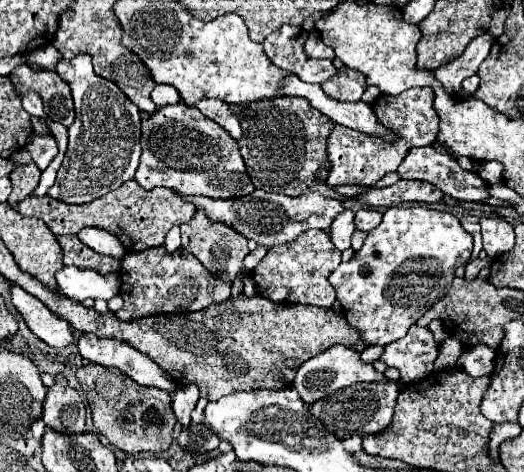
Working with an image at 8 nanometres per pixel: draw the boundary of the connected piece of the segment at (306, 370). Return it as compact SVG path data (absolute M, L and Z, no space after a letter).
M335 345L315 357L311 357L307 363L303 363L293 379L293 387L299 391L301 399L311 405L315 403L315 399L321 399L337 389L343 389L347 385L353 385L353 383L373 383L373 381L381 381L383 375L379 375L371 363L363 363L361 361L361 353L351 349L351 347L345 347L345 345Z

